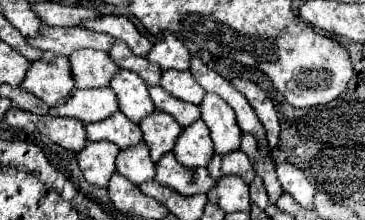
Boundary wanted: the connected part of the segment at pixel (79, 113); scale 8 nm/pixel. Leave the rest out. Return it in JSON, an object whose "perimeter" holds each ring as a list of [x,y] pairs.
{"perimeter":[[[93,88],[93,90],[75,90],[71,100],[65,100],[61,108],[51,108],[51,116],[71,116],[85,124],[99,122],[119,112],[119,100],[111,88]]]}

